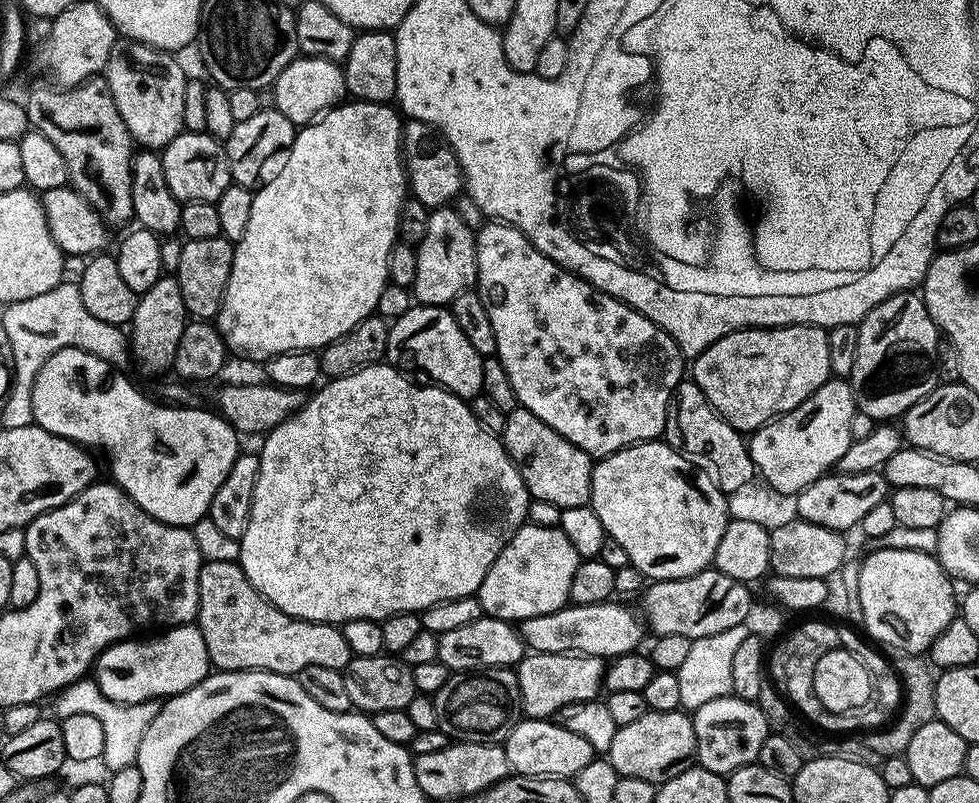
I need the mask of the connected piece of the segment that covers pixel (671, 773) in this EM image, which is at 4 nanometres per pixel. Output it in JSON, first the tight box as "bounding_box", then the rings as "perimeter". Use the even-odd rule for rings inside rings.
{"bounding_box":[606,710,696,786],"perimeter":[[[684,710],[642,714],[638,722],[617,728],[606,759],[620,776],[646,778],[646,782],[657,786],[666,783],[677,774],[682,774],[682,770],[693,767],[696,760],[696,739],[691,715]]]}

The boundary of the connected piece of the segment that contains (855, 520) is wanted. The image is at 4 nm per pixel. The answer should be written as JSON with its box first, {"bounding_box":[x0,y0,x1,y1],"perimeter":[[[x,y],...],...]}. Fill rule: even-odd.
{"bounding_box":[797,471,890,533],"perimeter":[[[883,471],[842,472],[819,476],[810,486],[797,492],[797,517],[818,526],[833,528],[836,532],[847,533],[848,528],[855,529],[871,509],[886,500],[890,485]]]}

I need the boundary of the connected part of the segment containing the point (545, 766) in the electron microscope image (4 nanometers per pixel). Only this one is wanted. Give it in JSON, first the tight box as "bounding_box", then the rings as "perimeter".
{"bounding_box":[502,718,594,777],"perimeter":[[[522,718],[510,730],[510,734],[502,745],[509,769],[521,776],[567,776],[575,777],[582,766],[586,766],[594,758],[590,742],[574,730],[566,730],[555,719],[530,720]]]}

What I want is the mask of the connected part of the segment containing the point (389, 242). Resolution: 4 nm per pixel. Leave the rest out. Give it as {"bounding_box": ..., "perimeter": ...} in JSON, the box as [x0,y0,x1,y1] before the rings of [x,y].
{"bounding_box":[214,100,410,362],"perimeter":[[[365,100],[338,104],[297,131],[292,148],[286,158],[286,166],[282,166],[282,170],[278,170],[278,174],[273,180],[260,185],[253,191],[250,222],[246,225],[246,234],[242,234],[242,238],[235,241],[234,244],[230,282],[226,286],[226,294],[222,298],[220,313],[216,315],[214,321],[216,329],[222,334],[224,345],[228,347],[228,351],[233,357],[245,356],[248,360],[267,362],[273,356],[294,350],[319,350],[376,312],[378,298],[382,295],[384,287],[390,282],[388,259],[390,250],[398,243],[400,211],[410,192],[409,175],[405,169],[405,159],[402,155],[401,133],[402,116],[391,103],[375,104]]]}

